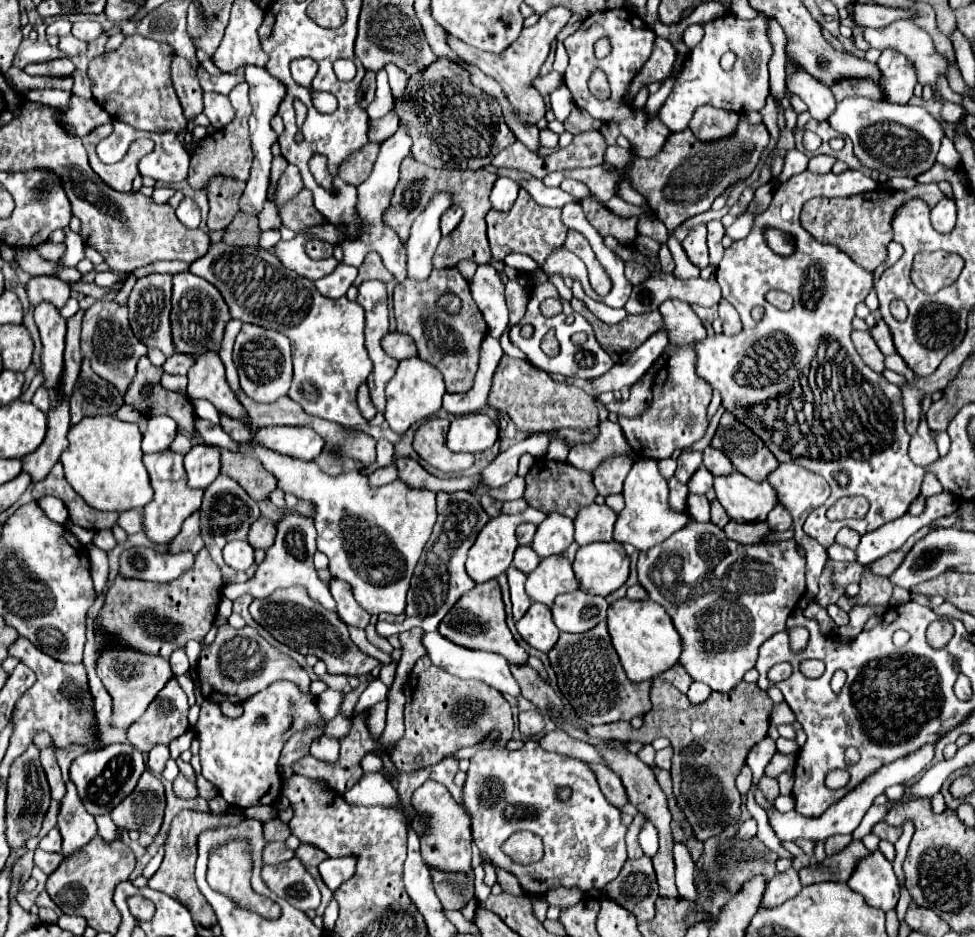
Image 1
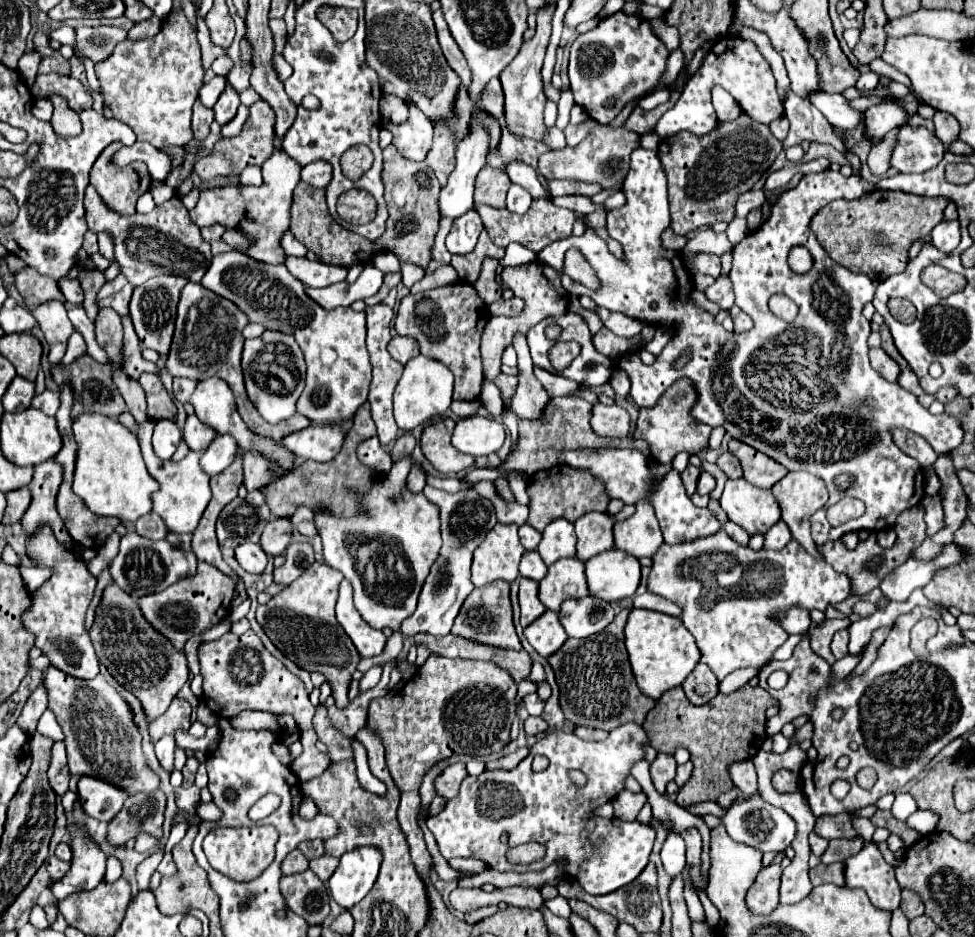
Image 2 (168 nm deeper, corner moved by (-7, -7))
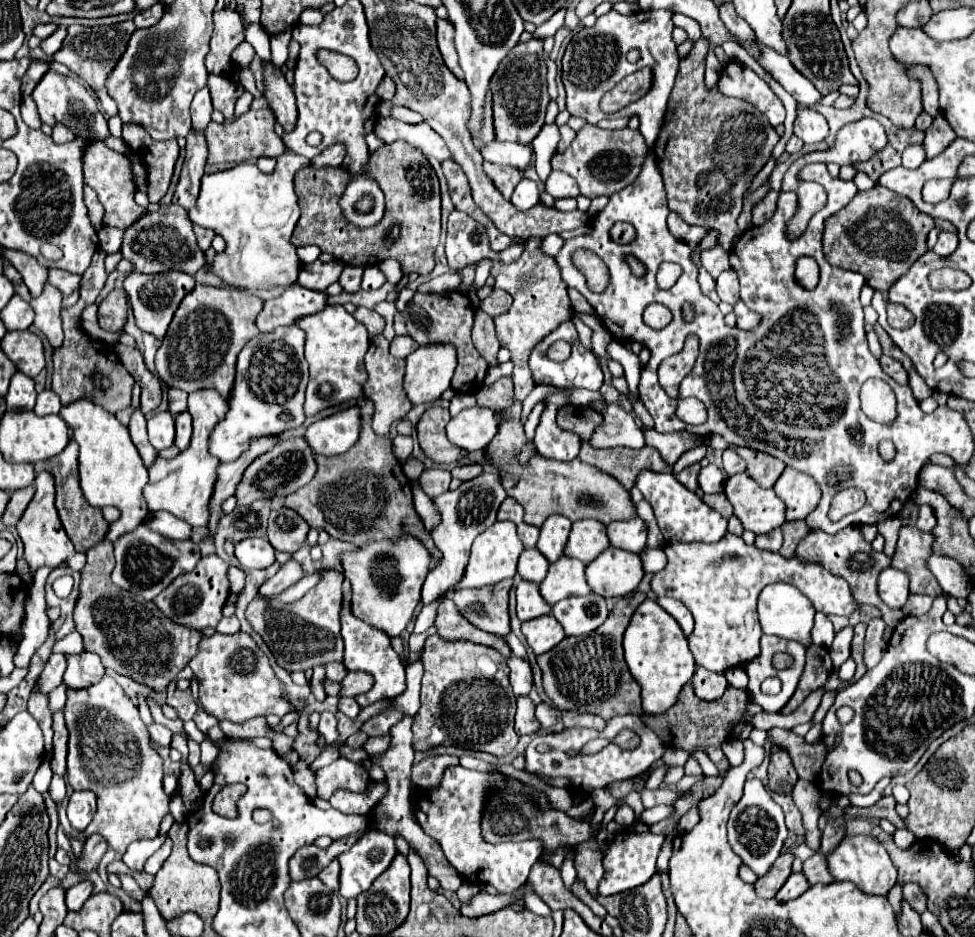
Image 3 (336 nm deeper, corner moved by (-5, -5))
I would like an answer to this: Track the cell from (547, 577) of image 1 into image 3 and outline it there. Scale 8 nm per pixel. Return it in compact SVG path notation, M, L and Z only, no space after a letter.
M561 556L549 566L545 580L539 584L541 596L547 604L555 606L569 596L587 596L591 592L585 580L585 564L577 558Z

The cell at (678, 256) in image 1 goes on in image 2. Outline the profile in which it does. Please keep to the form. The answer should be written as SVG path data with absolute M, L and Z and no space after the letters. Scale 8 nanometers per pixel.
M747 114L731 122L717 122L715 130L707 136L679 132L671 138L663 138L659 144L659 158L669 180L673 232L685 236L707 224L731 222L735 218L737 196L753 188L781 150L783 146L771 134L769 126Z

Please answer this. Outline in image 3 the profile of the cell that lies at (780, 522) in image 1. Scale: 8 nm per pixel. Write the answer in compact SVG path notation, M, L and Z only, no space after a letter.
M775 528L773 532L767 532L767 534L757 536L755 546L757 546L757 548L761 548L761 550L771 550L771 552L777 552L777 550L781 548L781 542L783 542L781 528Z

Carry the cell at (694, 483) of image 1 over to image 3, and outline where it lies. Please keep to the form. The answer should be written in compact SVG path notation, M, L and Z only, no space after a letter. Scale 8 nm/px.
M709 464L709 466L701 468L701 472L699 472L699 488L705 494L723 492L723 482L725 482L725 474L715 464Z

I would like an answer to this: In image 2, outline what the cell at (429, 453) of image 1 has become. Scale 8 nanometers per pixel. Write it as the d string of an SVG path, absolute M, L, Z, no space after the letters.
M451 418L437 420L427 424L421 434L421 450L425 458L433 464L435 470L449 474L449 472L463 472L475 464L469 454L463 454L451 446L455 422Z

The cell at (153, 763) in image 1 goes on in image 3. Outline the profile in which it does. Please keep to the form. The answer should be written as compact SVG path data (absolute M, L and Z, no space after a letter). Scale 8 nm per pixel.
M153 724L153 726L149 726L149 734L151 734L151 740L153 740L157 746L169 748L169 744L171 744L171 732L169 732L165 726Z

